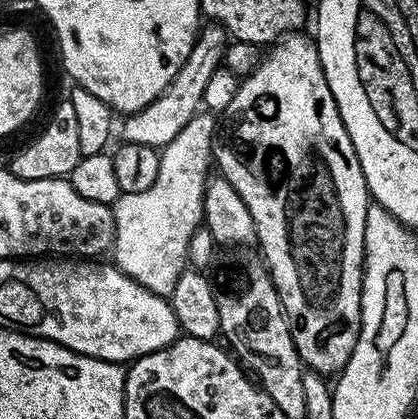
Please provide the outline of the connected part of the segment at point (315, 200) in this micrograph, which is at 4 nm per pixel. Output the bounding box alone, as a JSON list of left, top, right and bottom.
[214,33,370,377]

